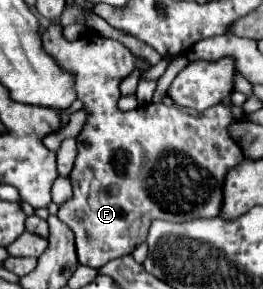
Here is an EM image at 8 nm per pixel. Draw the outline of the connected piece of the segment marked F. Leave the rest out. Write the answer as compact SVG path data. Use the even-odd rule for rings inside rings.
M50 24L46 34L42 36L42 48L58 62L58 66L62 66L62 70L74 74L76 96L84 106L82 110L88 112L86 124L76 138L78 156L70 172L74 194L72 198L62 202L58 210L58 218L66 222L76 234L76 252L80 264L100 268L114 258L132 254L132 250L146 240L150 220L154 218L184 222L202 216L218 216L222 204L224 176L230 168L244 160L240 148L234 144L234 140L230 140L226 130L228 124L234 120L228 106L212 106L200 118L188 116L166 104L144 104L130 112L122 112L118 108L120 80L128 76L134 68L138 68L140 74L149 68L141 58L128 52L124 44L102 38L94 32L86 32L82 38L66 42L60 34L56 36L56 24Z

